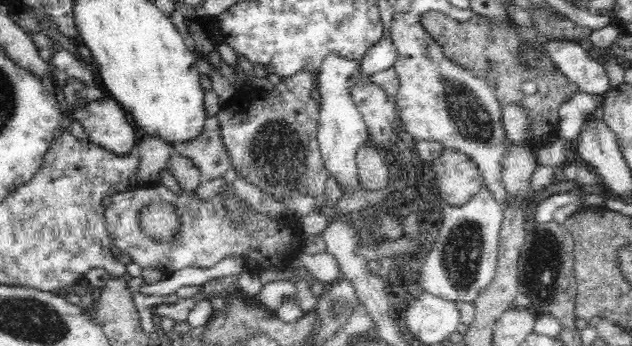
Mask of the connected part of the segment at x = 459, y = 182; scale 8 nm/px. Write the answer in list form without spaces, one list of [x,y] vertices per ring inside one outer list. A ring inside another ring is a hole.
[[[443,151],[433,161],[433,170],[441,200],[447,204],[461,206],[469,202],[484,185],[478,164],[459,151]]]

